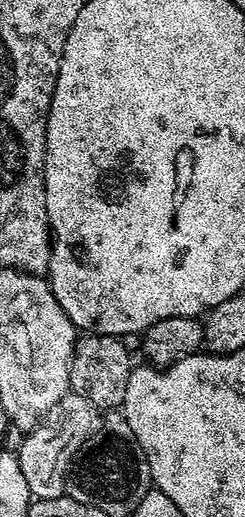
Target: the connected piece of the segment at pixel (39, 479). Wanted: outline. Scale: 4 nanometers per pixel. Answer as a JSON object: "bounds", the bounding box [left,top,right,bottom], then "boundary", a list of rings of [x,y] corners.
{"bounds":[18,393,102,499],"boundary":[[[69,393],[52,408],[51,413],[27,434],[28,437],[18,448],[22,476],[30,487],[33,498],[58,499],[65,496],[64,488],[68,482],[68,470],[72,468],[79,452],[86,442],[92,440],[101,428],[102,410],[90,399]]]}

